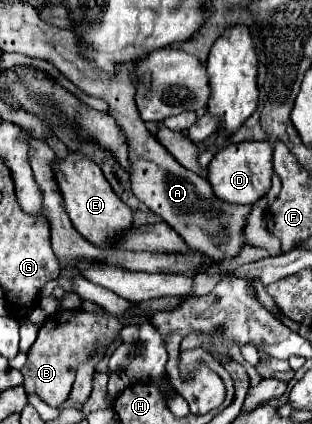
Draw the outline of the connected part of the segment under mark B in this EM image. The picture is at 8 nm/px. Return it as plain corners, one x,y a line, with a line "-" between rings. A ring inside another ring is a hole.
61,310
45,318
45,322
39,328
35,344
27,352
27,362
21,368
25,376
25,392
37,394
45,404
59,406
67,400
71,386
75,382
75,372
79,362
83,362
93,344
101,340
101,344
109,344
123,328
125,316
113,316
113,314
87,314
85,310

